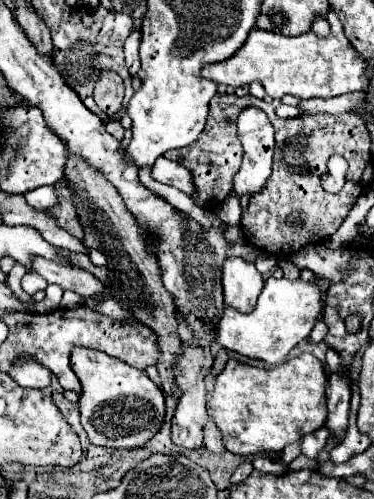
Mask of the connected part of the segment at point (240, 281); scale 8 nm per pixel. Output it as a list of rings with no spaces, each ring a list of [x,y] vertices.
[[[227,258],[223,262],[223,296],[225,304],[239,312],[251,312],[263,288],[263,276],[253,262],[243,258]]]

